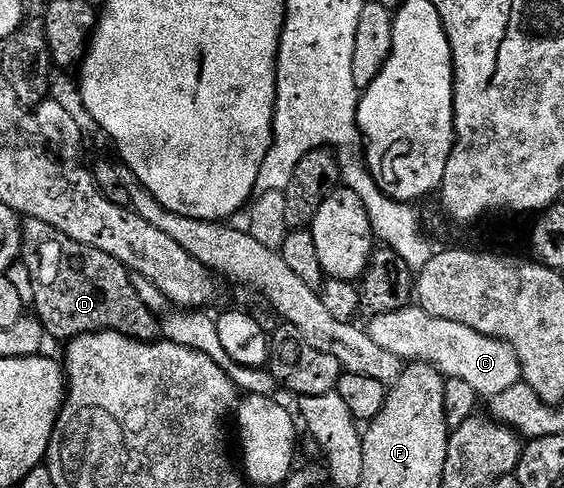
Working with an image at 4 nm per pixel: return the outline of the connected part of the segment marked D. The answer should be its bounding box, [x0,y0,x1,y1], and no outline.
[21,218,161,341]

